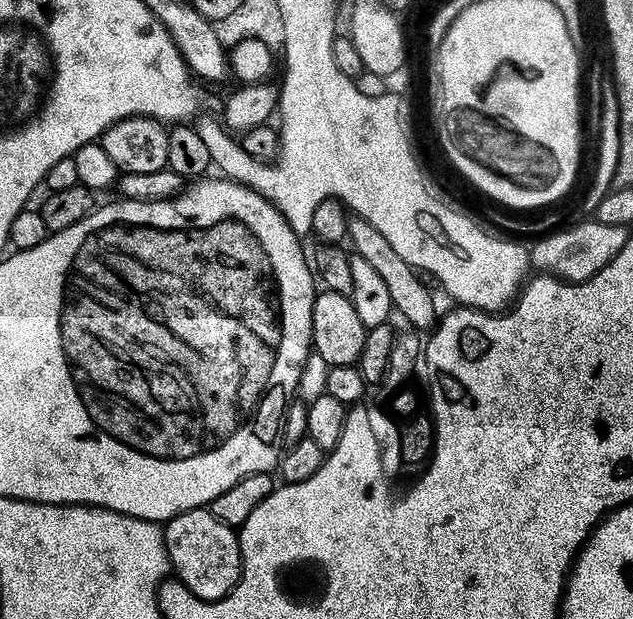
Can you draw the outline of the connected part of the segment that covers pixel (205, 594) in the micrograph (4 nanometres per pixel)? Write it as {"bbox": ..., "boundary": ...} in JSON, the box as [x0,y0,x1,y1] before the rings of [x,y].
{"bbox":[162,507,243,603],"boundary":[[[194,507],[162,524],[163,544],[167,547],[170,570],[199,599],[212,603],[223,599],[239,584],[243,554],[236,528],[217,521],[207,507]]]}

